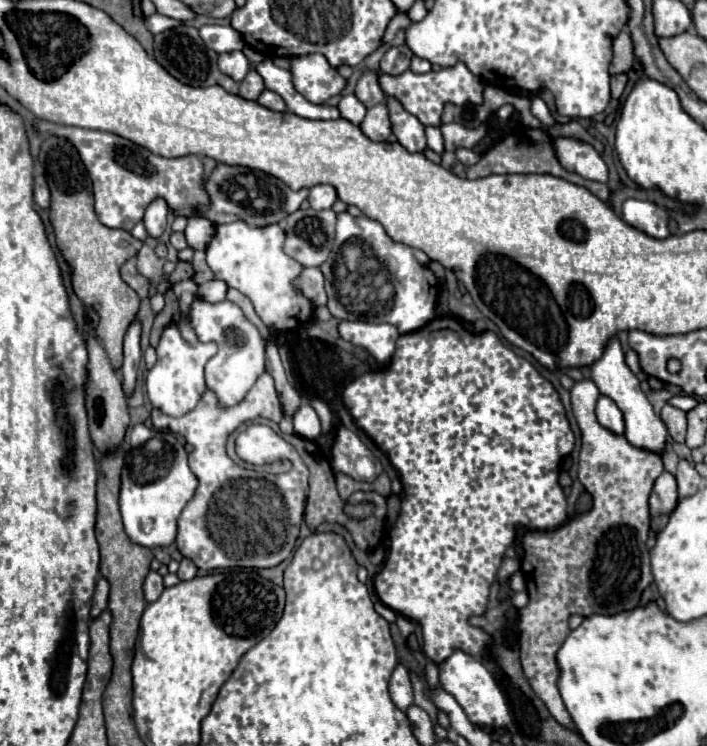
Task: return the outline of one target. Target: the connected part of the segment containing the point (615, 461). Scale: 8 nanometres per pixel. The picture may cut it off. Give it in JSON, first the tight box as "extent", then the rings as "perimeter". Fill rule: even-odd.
{"extent":[515,380,663,730],"perimeter":[[[591,380],[577,382],[571,390],[573,414],[583,440],[579,482],[591,494],[593,508],[551,532],[527,530],[523,534],[521,572],[527,578],[529,604],[521,608],[515,618],[521,632],[523,672],[553,718],[571,730],[575,730],[575,726],[557,690],[559,668],[555,662],[555,654],[567,638],[567,618],[571,614],[615,614],[619,608],[631,610],[639,604],[641,590],[653,582],[649,550],[645,546],[649,536],[647,500],[653,482],[663,472],[659,454],[631,446],[625,436],[615,436],[597,422],[595,394],[599,394],[599,388]]]}

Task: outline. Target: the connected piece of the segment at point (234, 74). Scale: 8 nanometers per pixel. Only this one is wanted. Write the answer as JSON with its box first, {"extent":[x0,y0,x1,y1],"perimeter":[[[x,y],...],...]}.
{"extent":[219,52,251,82],"perimeter":[[[227,52],[227,54],[219,54],[219,70],[231,76],[233,80],[241,82],[251,70],[251,62],[245,58],[243,52]]]}

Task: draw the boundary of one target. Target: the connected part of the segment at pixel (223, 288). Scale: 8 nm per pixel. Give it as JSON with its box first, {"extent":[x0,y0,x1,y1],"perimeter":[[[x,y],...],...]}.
{"extent":[199,280,227,302],"perimeter":[[[209,280],[209,282],[199,284],[199,298],[207,302],[225,300],[225,292],[227,292],[227,284],[223,284],[221,280]]]}

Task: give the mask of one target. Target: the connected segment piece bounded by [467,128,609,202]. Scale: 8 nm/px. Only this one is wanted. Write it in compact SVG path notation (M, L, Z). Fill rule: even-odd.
M523 128L523 130L515 130L513 134L509 134L505 138L505 142L499 142L497 146L493 146L489 152L483 154L483 158L479 160L479 164L471 166L467 170L467 178L469 180L475 180L475 178L483 178L483 176L491 176L491 174L553 174L553 176L559 176L559 178L565 178L573 184L579 184L579 186L585 186L587 190L591 190L599 200L607 202L609 198L609 188L607 184L603 182L595 182L595 180L585 180L581 178L579 174L575 172L567 172L565 168L561 168L561 164L557 162L555 158L555 152L553 152L553 142L551 142L551 136L543 130L531 130L531 128Z

